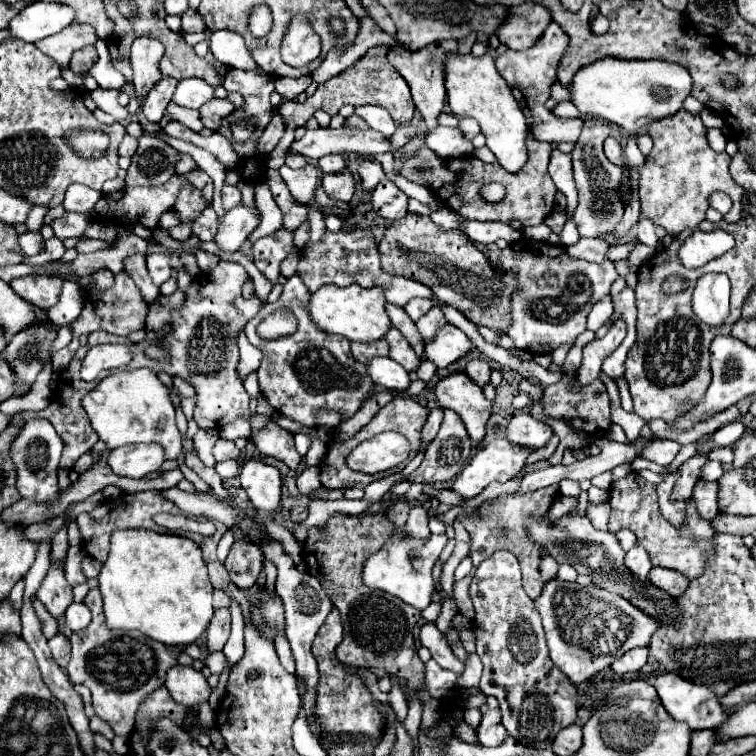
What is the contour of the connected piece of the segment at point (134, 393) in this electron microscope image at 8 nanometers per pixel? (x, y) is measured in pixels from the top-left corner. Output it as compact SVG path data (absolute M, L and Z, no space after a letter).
M122 370L106 376L92 392L82 398L82 406L88 414L98 438L112 450L126 444L160 444L166 460L176 460L182 452L182 436L176 428L174 406L170 402L166 386L158 376L148 370Z

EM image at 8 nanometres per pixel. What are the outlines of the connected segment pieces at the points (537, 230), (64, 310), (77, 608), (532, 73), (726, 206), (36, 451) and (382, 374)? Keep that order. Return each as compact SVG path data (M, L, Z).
M542 222L542 224L538 224L538 226L530 226L526 227L526 236L530 240L542 240L542 242L546 242L548 240L548 236L550 236L550 228Z
M64 282L64 288L60 292L60 300L56 306L52 306L48 310L48 318L56 324L56 326L64 326L74 322L80 316L82 310L82 288L76 282Z
M72 602L64 614L64 620L68 624L68 628L72 632L80 630L82 626L86 626L90 622L92 614L90 614L90 608L84 604L84 602Z
M550 22L550 26L546 28L544 36L540 38L540 42L536 42L536 46L532 46L532 50L506 50L502 56L496 58L496 68L500 72L500 76L508 82L512 93L528 117L527 124L530 132L534 136L534 140L538 142L548 142L548 144L558 144L558 142L576 142L576 138L580 136L582 130L582 118L578 120L564 120L554 116L548 108L546 108L546 100L550 98L550 88L552 84L558 80L556 78L556 70L560 66L562 56L568 50L568 34L564 34L564 30L556 24Z
M720 192L712 194L712 198L710 198L710 206L714 210L718 210L720 214L726 214L730 210L730 204L732 204L732 200L726 194L720 194Z
M34 418L28 420L22 426L20 436L12 444L12 460L18 468L18 492L22 498L30 498L36 504L52 504L58 500L58 482L56 482L56 472L58 472L58 462L62 454L62 440L56 434L54 426L46 420Z
M372 358L372 364L368 364L368 376L380 388L394 392L404 392L410 386L408 372L392 358Z

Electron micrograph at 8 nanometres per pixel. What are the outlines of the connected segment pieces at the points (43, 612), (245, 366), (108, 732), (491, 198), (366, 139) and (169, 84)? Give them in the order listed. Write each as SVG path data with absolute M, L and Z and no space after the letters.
M40 600L34 602L34 610L36 610L36 614L38 614L40 622L42 622L42 632L44 632L44 636L46 636L46 638L52 638L52 636L58 632L58 622L48 614L48 610L44 608L44 604L42 604Z
M244 332L238 334L238 346L240 346L240 362L236 366L236 372L238 372L238 378L244 382L248 374L256 372L258 370L258 364L260 364L260 350L256 350L256 346L252 346L246 338Z
M96 715L90 718L89 726L93 732L103 735L110 741L115 737L115 734L109 724Z
M486 184L482 190L480 190L480 196L484 198L484 202L490 202L490 204L496 204L500 200L504 200L504 186L502 184Z
M316 128L306 130L300 140L294 140L290 154L302 154L306 158L318 160L324 154L344 154L354 152L360 156L376 156L382 152L392 152L390 140L376 130L352 130L352 128Z
M164 76L164 78L150 90L150 94L144 98L142 110L144 110L144 116L146 116L150 122L160 122L160 120L162 120L164 110L166 110L168 102L172 100L172 94L174 94L176 84L178 84L178 82L176 82L174 78Z

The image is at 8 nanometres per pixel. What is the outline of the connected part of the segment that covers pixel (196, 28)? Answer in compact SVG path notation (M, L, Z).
M186 10L182 14L180 30L182 30L182 34L188 34L188 32L206 32L206 26L204 26L204 20L200 18L200 14L196 10Z

